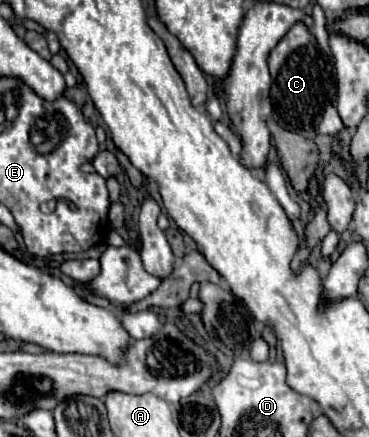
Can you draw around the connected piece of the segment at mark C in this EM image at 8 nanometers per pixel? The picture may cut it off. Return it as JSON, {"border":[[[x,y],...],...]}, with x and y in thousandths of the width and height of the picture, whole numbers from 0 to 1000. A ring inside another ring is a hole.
{"border":[[[802,53],[732,117],[726,153],[737,172],[732,227],[737,227],[737,272],[775,291],[780,300],[829,309],[873,277],[873,263],[894,236],[911,227],[911,172],[883,121],[867,112],[851,80],[824,53]]]}

